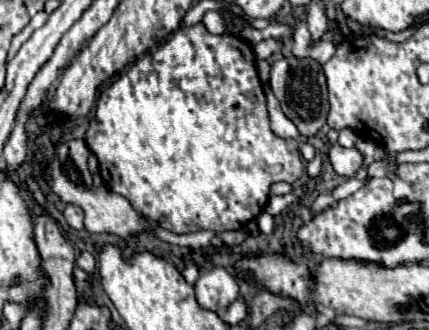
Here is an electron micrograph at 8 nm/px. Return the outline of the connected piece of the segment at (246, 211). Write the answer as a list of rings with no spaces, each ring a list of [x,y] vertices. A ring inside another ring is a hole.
[[[195,24],[189,28],[181,26],[179,30],[175,30],[169,36],[169,40],[165,40],[157,48],[151,48],[141,60],[137,60],[129,68],[129,72],[119,76],[119,80],[115,80],[111,86],[103,88],[99,94],[99,100],[97,100],[95,118],[89,122],[85,142],[87,142],[89,150],[99,160],[99,174],[101,174],[105,186],[109,190],[113,190],[115,194],[125,196],[143,218],[147,218],[147,220],[151,220],[151,222],[159,224],[161,228],[175,232],[175,234],[189,234],[189,232],[197,232],[197,230],[213,230],[215,234],[221,234],[225,230],[239,230],[247,222],[255,220],[265,210],[271,184],[275,184],[275,182],[293,184],[303,174],[303,164],[299,158],[297,142],[279,138],[269,128],[267,102],[265,102],[265,94],[263,94],[261,82],[257,76],[253,46],[249,42],[237,38],[235,34],[211,34],[211,32],[207,32],[207,28],[203,24]],[[270,166],[281,166],[281,170],[277,174],[272,174]]]

